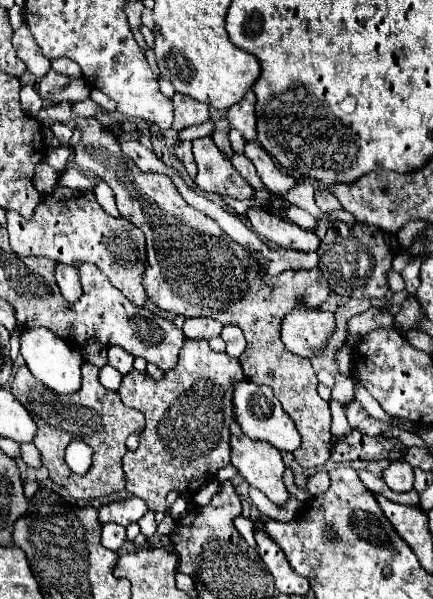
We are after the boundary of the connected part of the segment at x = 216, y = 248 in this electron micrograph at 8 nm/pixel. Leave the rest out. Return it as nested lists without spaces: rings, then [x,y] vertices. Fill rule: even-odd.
[[[61,102],[47,106],[37,114],[37,120],[44,127],[50,127],[55,122],[61,122],[68,124],[71,128],[81,130],[81,142],[73,148],[73,166],[81,172],[91,172],[93,176],[97,176],[99,180],[109,184],[113,194],[115,194],[115,202],[117,202],[121,216],[145,234],[147,266],[145,266],[145,272],[143,272],[143,288],[145,288],[147,300],[163,312],[181,314],[185,318],[207,316],[207,318],[219,320],[221,324],[239,326],[245,334],[245,340],[247,340],[247,348],[245,348],[243,358],[241,358],[245,378],[251,380],[251,382],[257,382],[257,384],[271,386],[275,396],[283,404],[285,412],[297,424],[297,430],[301,434],[301,446],[293,452],[295,460],[305,470],[311,470],[311,468],[325,464],[329,460],[329,452],[331,452],[331,446],[333,446],[331,434],[329,434],[329,426],[331,426],[329,404],[325,400],[321,400],[321,396],[317,394],[317,382],[319,380],[315,376],[315,370],[311,368],[311,362],[293,354],[293,352],[289,352],[285,348],[285,344],[281,342],[281,322],[295,306],[305,306],[305,308],[317,310],[327,300],[329,284],[325,284],[325,278],[321,276],[321,272],[317,272],[317,268],[311,268],[311,270],[285,270],[279,276],[265,274],[261,270],[261,266],[257,264],[257,260],[243,246],[239,246],[225,232],[221,232],[221,228],[215,220],[211,220],[203,212],[191,208],[181,198],[181,194],[177,192],[177,188],[173,186],[173,182],[167,176],[155,174],[155,172],[141,172],[135,166],[135,162],[121,152],[119,142],[109,128],[105,128],[97,118],[77,116],[73,112],[73,102]]]

